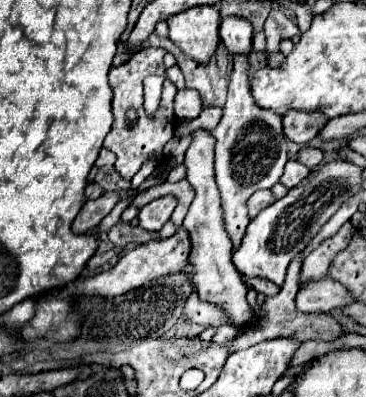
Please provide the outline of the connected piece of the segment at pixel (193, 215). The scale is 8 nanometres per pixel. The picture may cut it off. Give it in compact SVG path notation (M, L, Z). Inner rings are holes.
M196 129L190 133L192 143L186 151L186 179L196 191L196 197L188 209L188 215L184 219L184 227L190 233L192 241L192 253L190 253L190 265L192 265L192 283L196 285L198 297L202 301L210 301L218 307L222 307L228 313L228 323L232 323L236 329L242 329L256 319L256 311L252 311L246 303L248 289L242 283L240 273L232 265L232 243L226 233L226 227L222 225L222 199L218 193L218 185L214 181L214 137L210 137L210 131Z

